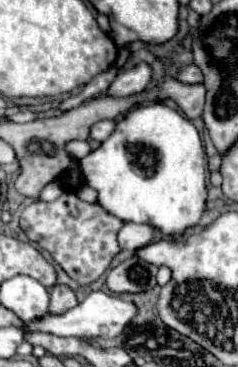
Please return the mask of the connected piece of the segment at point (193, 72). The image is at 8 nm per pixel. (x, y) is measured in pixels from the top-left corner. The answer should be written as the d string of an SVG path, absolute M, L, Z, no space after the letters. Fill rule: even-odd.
M190 64L178 74L178 80L186 82L186 84L198 84L198 82L204 82L204 74L196 64Z

